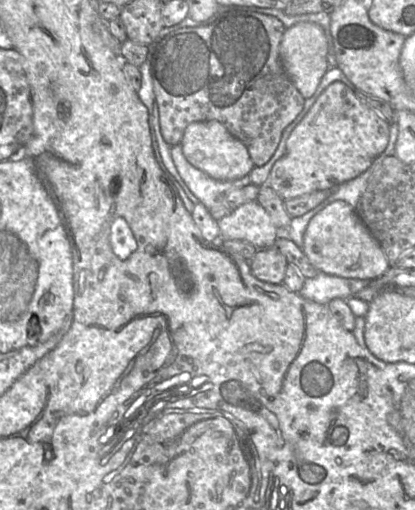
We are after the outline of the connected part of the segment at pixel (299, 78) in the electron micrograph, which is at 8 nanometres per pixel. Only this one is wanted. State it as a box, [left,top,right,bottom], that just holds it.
[279,22,335,99]

